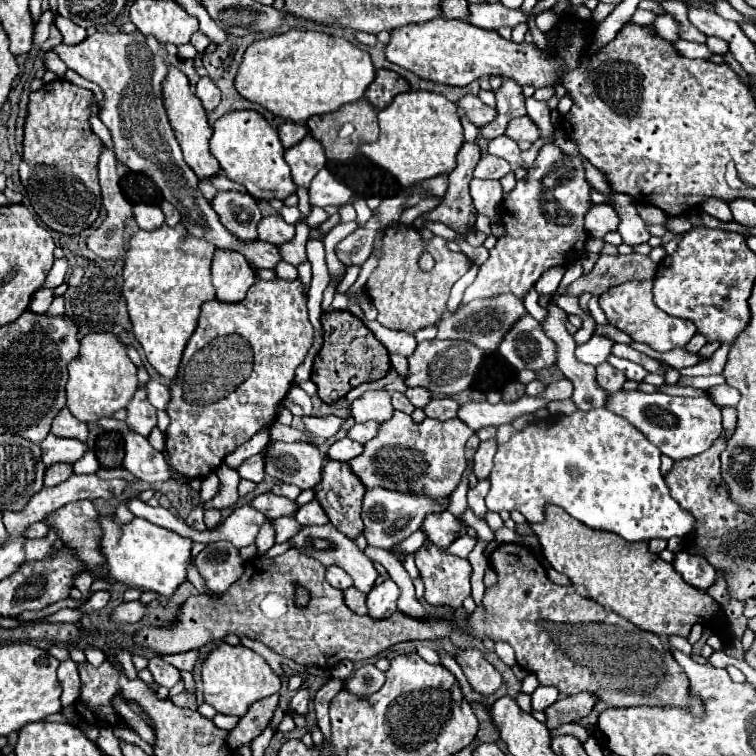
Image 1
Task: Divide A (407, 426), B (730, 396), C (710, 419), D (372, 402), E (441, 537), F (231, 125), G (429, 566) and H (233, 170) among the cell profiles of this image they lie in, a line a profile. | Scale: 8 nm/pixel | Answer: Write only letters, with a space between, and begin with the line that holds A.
A
B
C
D
E
F H
G

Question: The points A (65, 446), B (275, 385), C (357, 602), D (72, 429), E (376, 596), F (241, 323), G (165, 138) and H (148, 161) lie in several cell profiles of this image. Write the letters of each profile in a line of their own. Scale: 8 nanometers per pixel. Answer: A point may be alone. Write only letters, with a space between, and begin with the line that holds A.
A
B F
C
D
E
G H

